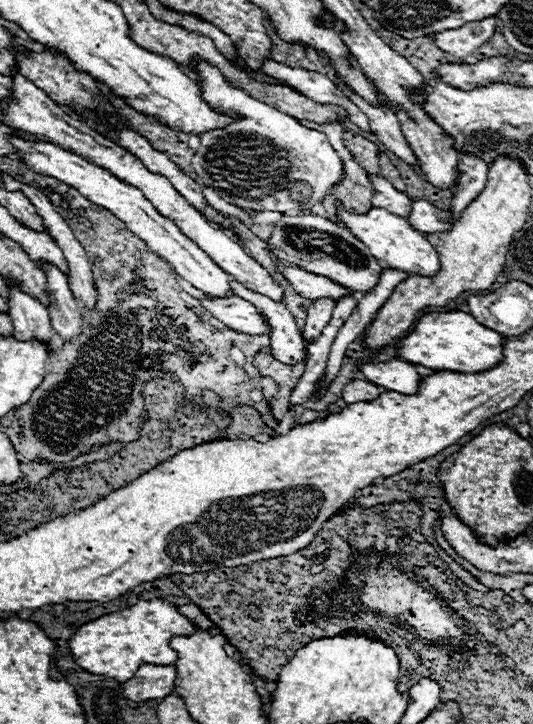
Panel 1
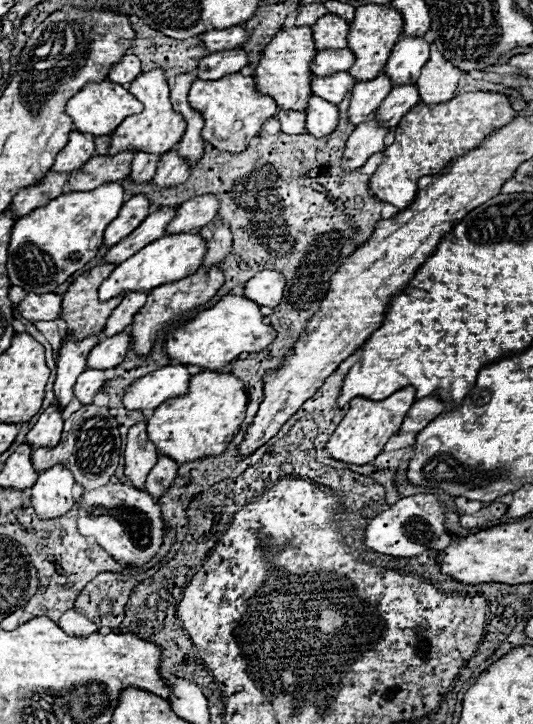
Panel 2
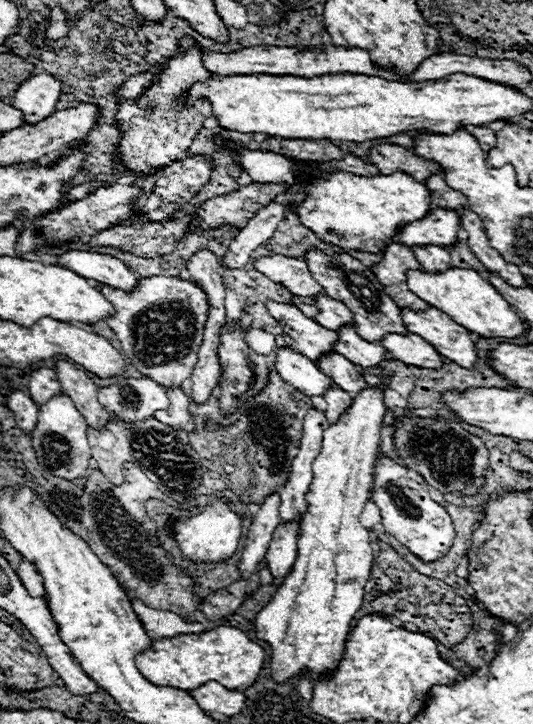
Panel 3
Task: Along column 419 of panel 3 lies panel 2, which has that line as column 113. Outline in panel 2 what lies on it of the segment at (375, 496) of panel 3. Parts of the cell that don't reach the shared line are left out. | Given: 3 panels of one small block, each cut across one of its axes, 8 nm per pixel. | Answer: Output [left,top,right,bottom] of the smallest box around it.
[78,482,166,566]

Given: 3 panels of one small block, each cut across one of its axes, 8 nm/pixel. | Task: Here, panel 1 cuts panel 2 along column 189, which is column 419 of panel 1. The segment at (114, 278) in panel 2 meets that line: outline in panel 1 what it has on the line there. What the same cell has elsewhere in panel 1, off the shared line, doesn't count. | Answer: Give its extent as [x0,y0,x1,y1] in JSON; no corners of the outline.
[338,208,440,276]

